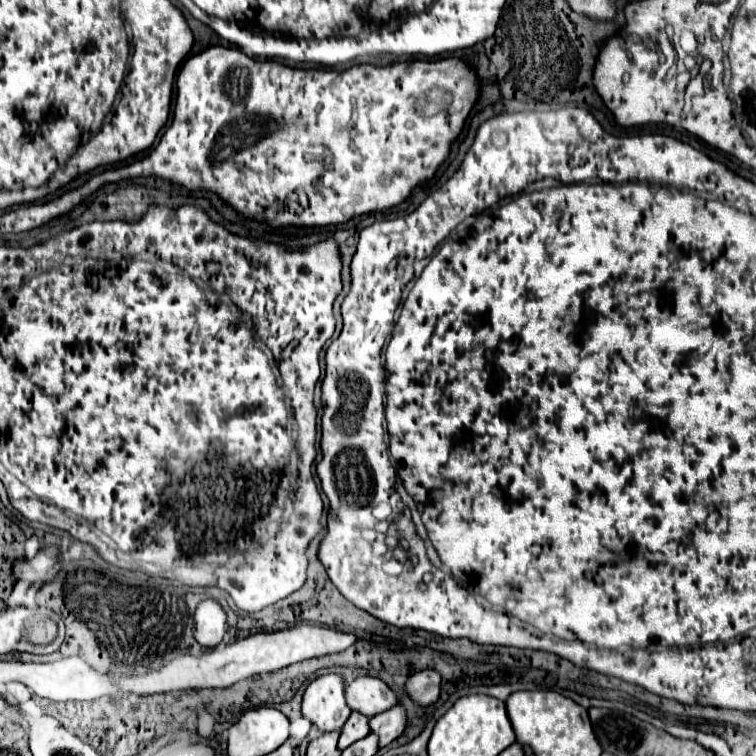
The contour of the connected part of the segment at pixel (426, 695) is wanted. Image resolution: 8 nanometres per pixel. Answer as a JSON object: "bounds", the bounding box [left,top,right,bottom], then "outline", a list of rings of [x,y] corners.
{"bounds":[406,670,442,706],"outline":[[[422,670],[408,678],[406,690],[414,702],[428,706],[428,704],[436,702],[440,696],[440,682],[442,682],[442,678],[436,670]]]}

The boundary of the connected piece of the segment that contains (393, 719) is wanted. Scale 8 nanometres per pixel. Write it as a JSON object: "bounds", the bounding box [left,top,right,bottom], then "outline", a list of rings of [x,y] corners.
{"bounds":[370,704,408,746],"outline":[[[396,704],[388,712],[372,716],[370,722],[372,722],[372,732],[376,732],[380,736],[382,746],[386,746],[404,734],[408,724],[408,712],[402,704]]]}

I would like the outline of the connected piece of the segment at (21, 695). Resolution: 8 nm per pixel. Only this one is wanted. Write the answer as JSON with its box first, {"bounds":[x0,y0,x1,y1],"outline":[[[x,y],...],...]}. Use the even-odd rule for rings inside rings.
{"bounds":[6,682,30,704],"outline":[[[10,682],[10,684],[6,684],[6,688],[8,688],[8,692],[22,704],[22,702],[26,702],[26,700],[30,700],[30,692],[28,692],[28,688],[24,686],[24,684],[20,684],[20,682]]]}

